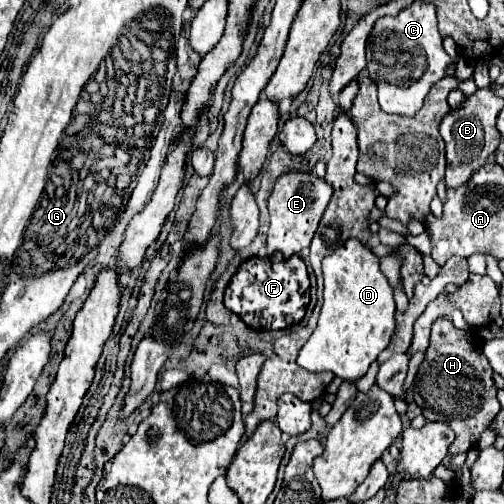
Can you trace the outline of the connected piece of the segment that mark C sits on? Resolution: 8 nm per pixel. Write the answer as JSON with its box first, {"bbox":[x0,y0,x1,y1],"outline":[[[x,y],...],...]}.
{"bbox":[366,1,452,115],"outline":[[[414,1],[396,17],[380,17],[366,43],[366,69],[378,85],[378,103],[386,113],[412,115],[424,103],[428,89],[444,77],[452,59],[442,47],[442,37],[436,25],[436,7],[432,3]]]}

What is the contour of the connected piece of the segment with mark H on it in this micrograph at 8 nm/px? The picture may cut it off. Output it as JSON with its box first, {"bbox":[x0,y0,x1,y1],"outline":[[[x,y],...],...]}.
{"bbox":[414,317,500,467],"outline":[[[440,317],[432,323],[430,347],[426,349],[426,359],[420,365],[414,381],[414,401],[422,409],[422,415],[428,421],[448,423],[454,433],[454,445],[450,445],[444,465],[450,467],[450,457],[458,453],[466,453],[476,447],[480,433],[494,421],[500,411],[500,403],[496,399],[494,371],[482,353],[484,339],[478,331],[462,331],[452,325],[450,319]]]}

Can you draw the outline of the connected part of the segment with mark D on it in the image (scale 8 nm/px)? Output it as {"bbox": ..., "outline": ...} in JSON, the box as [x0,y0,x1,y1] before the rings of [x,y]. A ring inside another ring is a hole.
{"bbox":[296,241,394,381],"outline":[[[346,241],[336,253],[324,257],[324,303],[318,317],[318,327],[314,329],[308,343],[300,349],[296,363],[306,371],[330,371],[344,381],[356,381],[366,375],[368,367],[376,361],[376,357],[388,347],[390,337],[394,335],[394,297],[388,279],[380,271],[380,259],[358,241]]]}

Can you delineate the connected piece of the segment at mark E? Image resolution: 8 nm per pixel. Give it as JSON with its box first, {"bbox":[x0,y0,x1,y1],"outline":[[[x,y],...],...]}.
{"bbox":[268,173,332,259],"outline":[[[286,173],[276,181],[276,187],[268,199],[270,209],[270,231],[268,231],[268,255],[280,251],[286,259],[306,249],[316,233],[316,225],[320,223],[320,215],[324,213],[324,205],[328,205],[332,197],[332,187],[318,179],[316,175],[298,175]]]}

